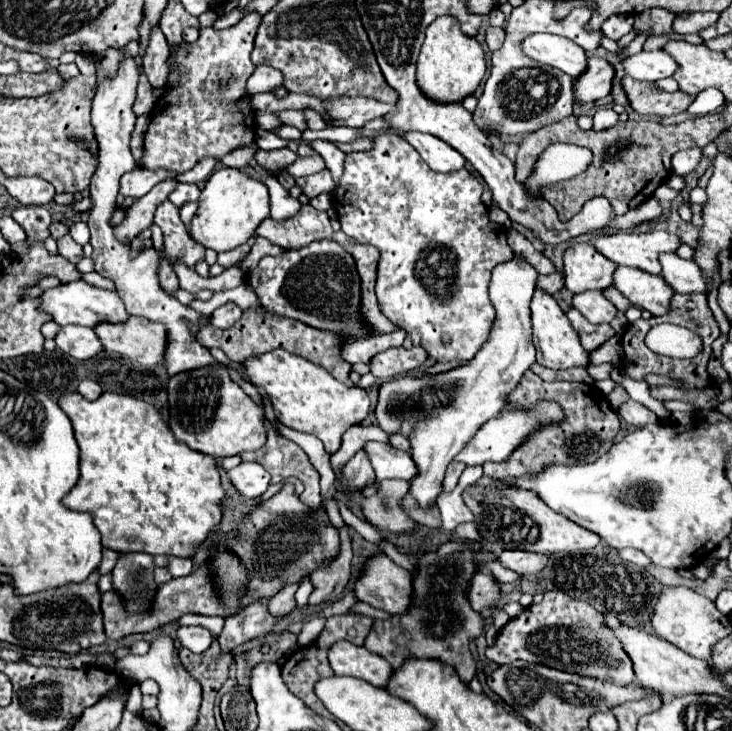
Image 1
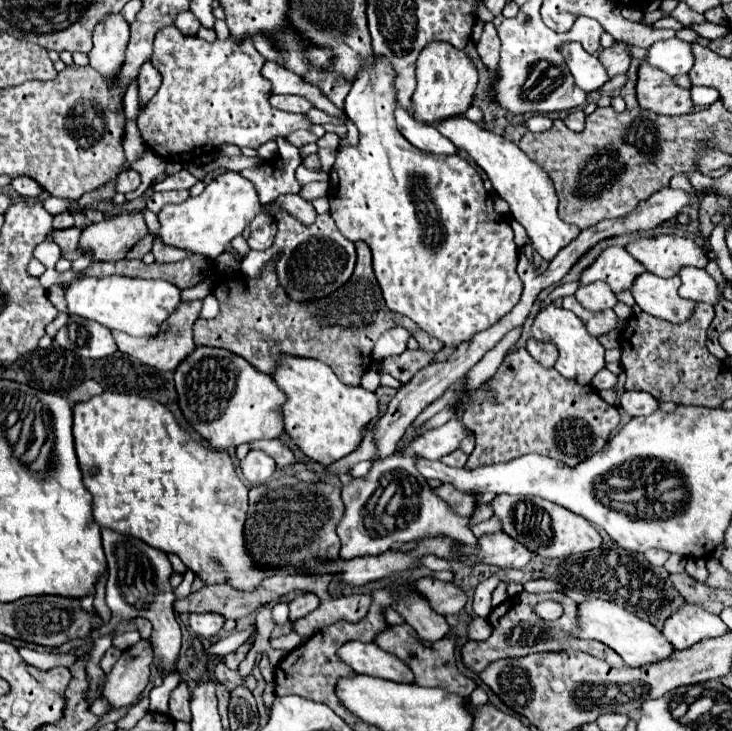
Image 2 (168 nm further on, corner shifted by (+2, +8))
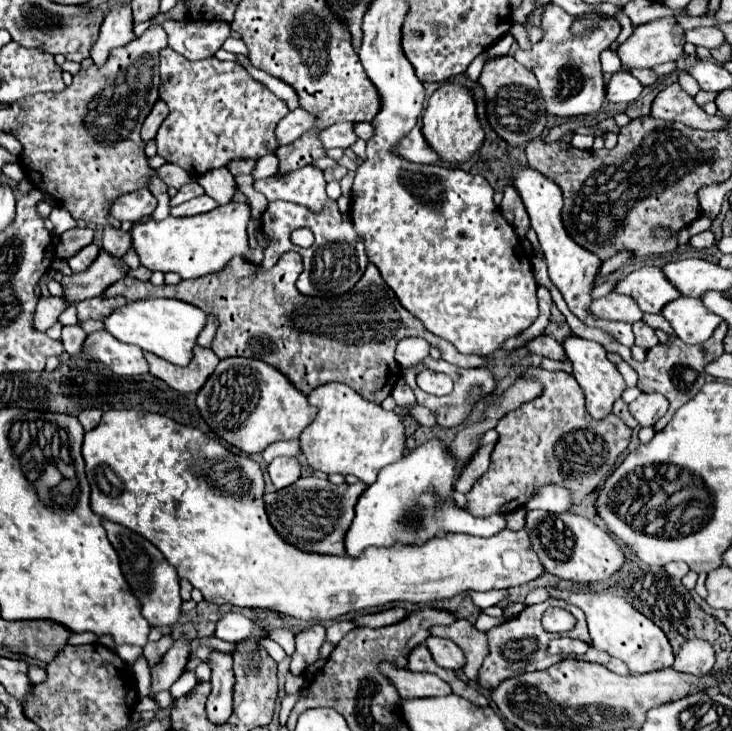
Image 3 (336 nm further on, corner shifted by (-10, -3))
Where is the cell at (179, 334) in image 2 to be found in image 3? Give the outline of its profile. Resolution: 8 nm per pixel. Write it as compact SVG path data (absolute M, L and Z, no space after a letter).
M198 343L194 347L192 361L186 367L160 359L154 353L144 353L144 359L148 361L150 373L154 377L166 381L172 389L180 393L196 393L204 385L204 379L208 379L208 375L214 371L216 363L220 361L212 349L200 347Z

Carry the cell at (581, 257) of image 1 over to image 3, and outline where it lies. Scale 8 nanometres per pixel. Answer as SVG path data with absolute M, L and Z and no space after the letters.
M650 265L628 273L616 283L614 291L620 295L630 295L644 313L660 313L664 303L680 295L680 291L676 291L676 287L672 287L672 283L664 277L664 273Z

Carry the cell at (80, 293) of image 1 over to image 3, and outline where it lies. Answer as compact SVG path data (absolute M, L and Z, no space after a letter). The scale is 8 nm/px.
M150 297L126 301L126 305L112 309L112 313L102 319L102 323L106 331L112 333L116 339L138 345L142 351L150 351L176 365L186 365L192 359L192 347L196 343L196 337L206 323L206 313L180 299Z

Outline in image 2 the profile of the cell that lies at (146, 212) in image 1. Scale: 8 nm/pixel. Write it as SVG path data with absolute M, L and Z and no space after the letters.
M120 210L110 220L90 224L82 230L78 250L92 254L94 262L116 262L126 258L128 250L148 234L140 212Z

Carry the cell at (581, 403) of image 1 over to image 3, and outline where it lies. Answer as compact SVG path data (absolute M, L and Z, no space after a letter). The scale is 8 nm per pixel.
M528 365L520 377L538 381L542 395L502 415L494 427L498 441L490 457L490 467L466 493L466 511L476 517L510 513L524 505L524 499L528 499L536 485L548 481L576 491L576 503L580 503L610 473L616 457L628 447L632 437L632 429L614 413L600 421L588 415L584 393L570 373Z

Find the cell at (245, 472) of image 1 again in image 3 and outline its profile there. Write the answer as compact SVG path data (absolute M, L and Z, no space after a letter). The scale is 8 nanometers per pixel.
M276 457L268 465L268 475L276 489L284 489L300 477L300 461L296 457Z

